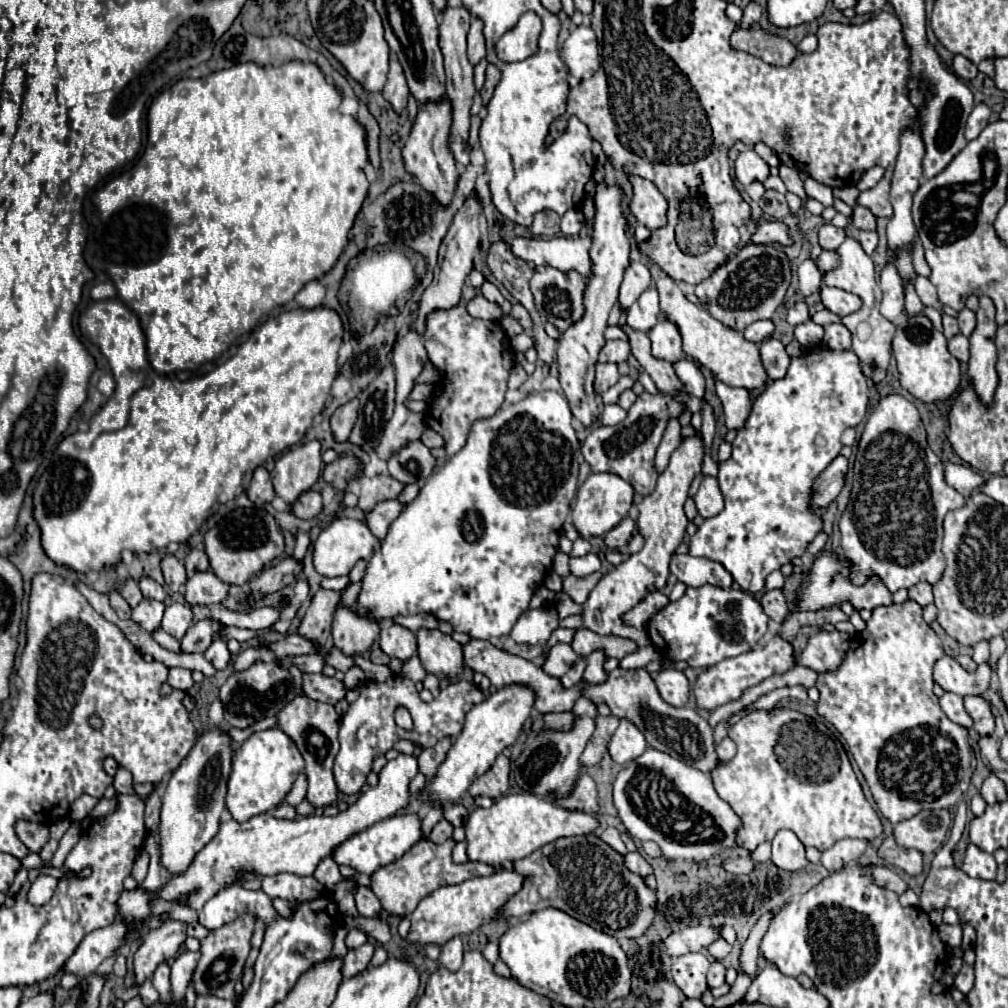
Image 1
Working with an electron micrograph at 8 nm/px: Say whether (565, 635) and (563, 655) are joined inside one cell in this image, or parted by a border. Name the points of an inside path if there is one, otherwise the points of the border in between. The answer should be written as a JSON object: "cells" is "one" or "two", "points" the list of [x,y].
{"cells":"two","points":[[547,653],[550,651],[550,648],[552,648],[552,646],[555,646],[557,643],[570,644]]}

